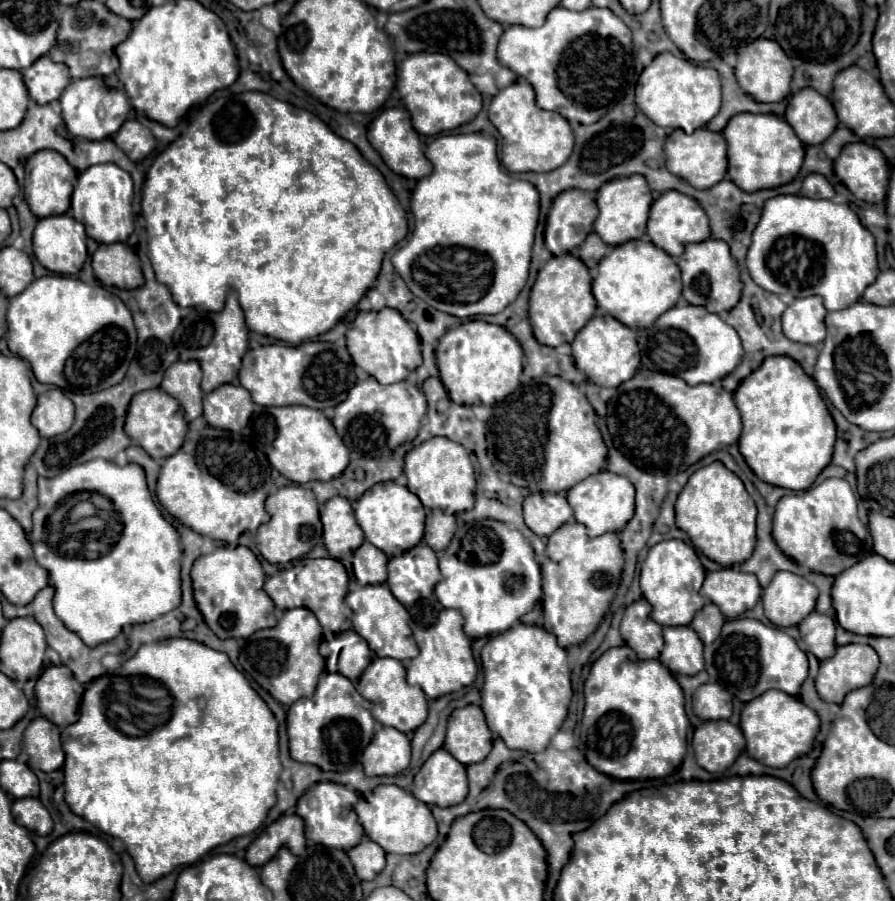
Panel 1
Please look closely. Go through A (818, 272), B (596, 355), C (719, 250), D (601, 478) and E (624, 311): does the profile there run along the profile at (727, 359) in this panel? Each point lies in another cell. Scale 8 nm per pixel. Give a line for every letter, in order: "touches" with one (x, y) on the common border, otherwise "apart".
A: apart
B: touches (638, 349)
C: touches (701, 306)
D: apart
E: touches (657, 317)

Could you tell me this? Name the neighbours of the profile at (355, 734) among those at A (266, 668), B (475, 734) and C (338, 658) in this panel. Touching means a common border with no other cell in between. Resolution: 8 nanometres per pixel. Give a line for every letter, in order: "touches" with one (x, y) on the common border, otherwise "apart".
A: touches (314, 690)
B: apart
C: touches (343, 676)

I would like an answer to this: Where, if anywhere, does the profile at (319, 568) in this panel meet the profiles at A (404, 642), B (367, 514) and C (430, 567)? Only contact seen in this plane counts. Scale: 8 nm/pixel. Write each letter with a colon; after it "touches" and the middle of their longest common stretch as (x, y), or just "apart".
A: touches (348, 606)
B: apart
C: apart

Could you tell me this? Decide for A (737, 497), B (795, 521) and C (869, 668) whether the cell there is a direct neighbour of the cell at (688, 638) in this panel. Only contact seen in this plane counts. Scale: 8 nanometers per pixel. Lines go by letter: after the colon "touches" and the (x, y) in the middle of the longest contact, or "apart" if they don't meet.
A: apart
B: apart
C: apart

